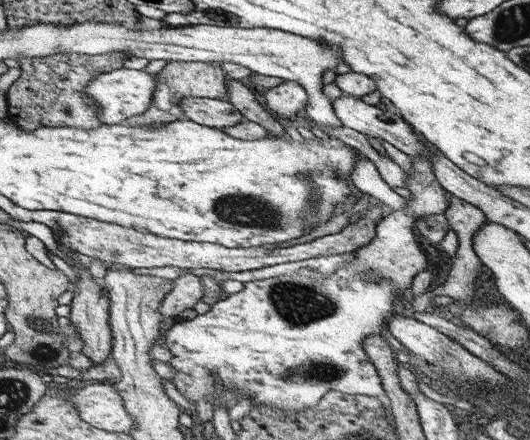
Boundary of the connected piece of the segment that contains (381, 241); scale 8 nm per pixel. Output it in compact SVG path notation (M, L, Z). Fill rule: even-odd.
M415 155L409 156L411 161L410 171L406 172L406 183L405 187L411 193L411 198L407 198L407 202L404 206L404 209L399 210L387 210L388 214L384 216L381 221L379 221L374 227L374 235L372 239L364 244L362 247L356 248L352 254L354 257L339 265L336 268L336 271L333 271L331 274L328 274L323 278L309 278L303 275L298 275L297 273L287 273L284 275L277 275L271 278L264 278L261 280L252 280L243 283L243 289L238 292L229 294L225 299L218 300L212 304L207 312L201 315L197 315L193 319L174 319L169 321L162 330L162 338L164 341L163 347L166 346L166 349L171 352L171 360L168 360L170 366L172 366L177 373L173 375L172 379L169 379L169 382L173 383L176 389L193 405L197 400L206 396L208 400L213 396L213 381L209 376L210 372L215 372L221 380L221 384L224 386L224 390L228 389L235 392L237 396L237 401L241 397L245 397L252 402L251 407L271 407L276 411L291 411L292 413L298 413L303 409L308 409L314 407L317 404L317 401L328 391L336 390L345 394L354 394L354 395L363 395L363 396L372 396L380 398L384 395L384 390L380 381L380 376L377 374L375 365L369 360L369 357L366 355L366 352L362 347L362 340L371 337L371 335L380 335L380 331L384 328L386 318L391 315L391 309L393 308L394 298L398 296L398 290L409 290L411 285L411 280L413 276L418 272L422 272L425 268L425 257L419 250L417 242L413 237L414 229L414 220L423 216L424 214L441 214L446 209L448 205L447 202L447 192L439 186L438 180L434 177L434 172L431 166L430 158L427 155ZM364 270L369 270L371 275L381 276L380 281L369 280L365 277L362 277L362 272Z

